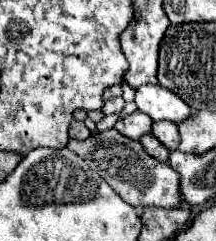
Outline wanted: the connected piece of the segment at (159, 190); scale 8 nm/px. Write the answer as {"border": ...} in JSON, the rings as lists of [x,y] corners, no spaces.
{"border":[[[115,128],[105,130],[97,136],[89,136],[87,140],[69,140],[67,148],[75,154],[79,154],[91,170],[95,170],[113,190],[131,206],[135,208],[147,208],[147,206],[157,206],[157,208],[175,208],[181,206],[181,194],[179,194],[179,176],[175,170],[171,170],[169,164],[157,162],[151,158],[141,142],[135,142],[131,138],[123,138]]]}

